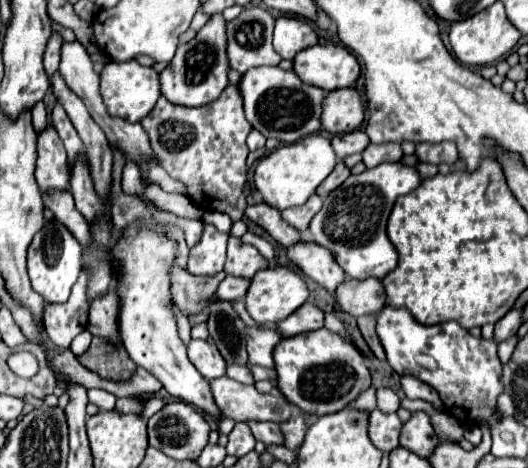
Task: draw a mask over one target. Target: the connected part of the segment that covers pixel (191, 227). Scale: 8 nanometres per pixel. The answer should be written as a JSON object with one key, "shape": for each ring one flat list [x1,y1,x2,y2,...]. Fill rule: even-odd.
{"shape":[[164,212,162,214,152,214,156,220,160,222,168,222,168,224,174,224,178,226,182,232,184,232,184,238,186,238,186,244,188,246,194,246,198,240,200,240,200,234,202,234,202,220,188,220,188,218,180,218,176,214,170,214,170,212]]}

